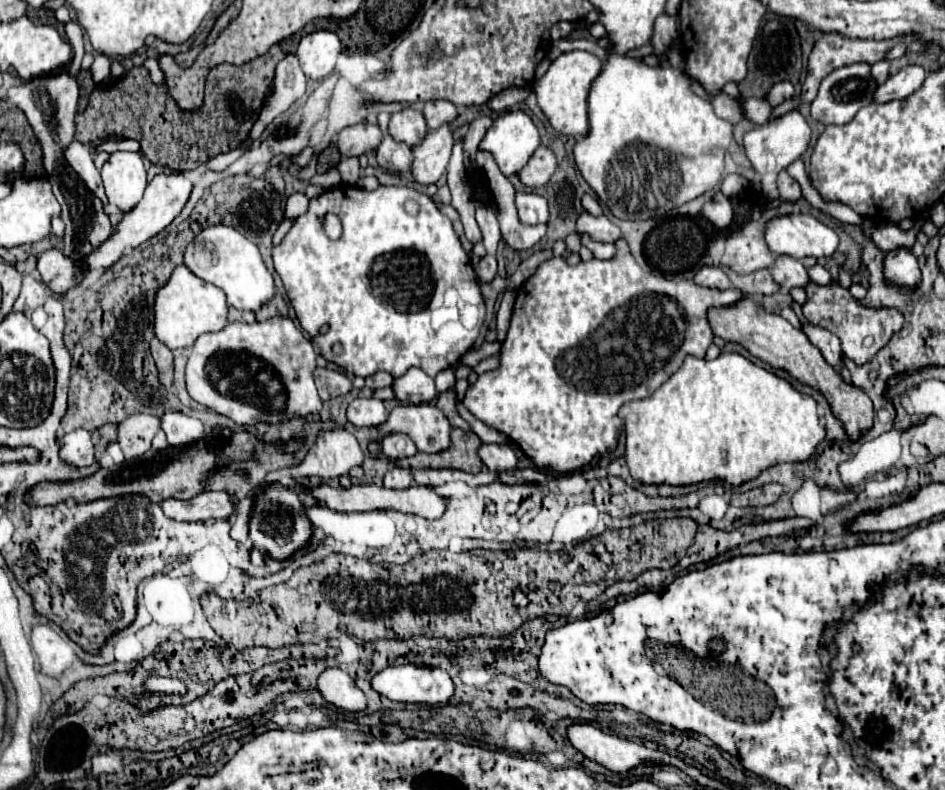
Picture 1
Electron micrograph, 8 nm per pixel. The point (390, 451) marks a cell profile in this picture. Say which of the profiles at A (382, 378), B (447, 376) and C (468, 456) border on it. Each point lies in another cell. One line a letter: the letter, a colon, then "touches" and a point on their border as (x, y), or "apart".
A: apart
B: apart
C: touches (406, 456)

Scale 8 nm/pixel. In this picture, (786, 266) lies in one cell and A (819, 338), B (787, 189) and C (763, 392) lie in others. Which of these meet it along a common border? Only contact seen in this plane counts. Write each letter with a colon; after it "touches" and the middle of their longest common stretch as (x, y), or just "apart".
A: apart
B: apart
C: apart

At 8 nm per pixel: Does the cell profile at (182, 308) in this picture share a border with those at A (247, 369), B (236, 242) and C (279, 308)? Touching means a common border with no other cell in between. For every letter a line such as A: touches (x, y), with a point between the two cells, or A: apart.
A: touches (208, 332)
B: touches (208, 282)
C: apart

